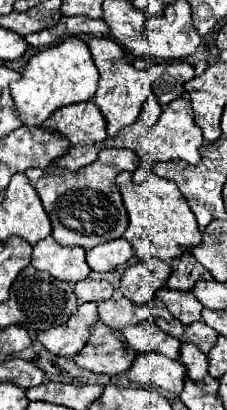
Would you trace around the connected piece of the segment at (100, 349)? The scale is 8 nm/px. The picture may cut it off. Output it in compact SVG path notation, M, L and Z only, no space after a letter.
M98 321L90 329L90 339L86 347L74 357L74 361L92 373L118 375L130 369L136 359L136 351L124 341L124 335L116 329L106 327Z

